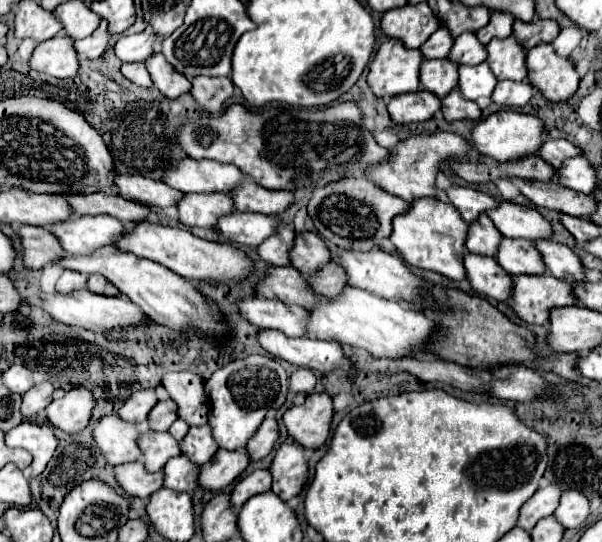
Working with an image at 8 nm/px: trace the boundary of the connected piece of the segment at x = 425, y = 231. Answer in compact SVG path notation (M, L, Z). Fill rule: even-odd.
M419 199L411 203L409 213L393 219L393 233L389 239L411 267L435 271L453 281L463 281L467 279L463 267L467 229L469 225L451 203L443 203L439 199Z

